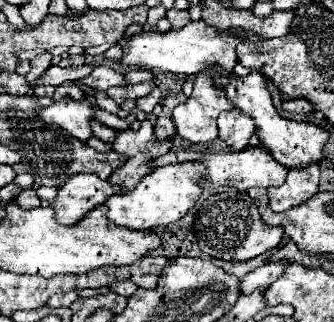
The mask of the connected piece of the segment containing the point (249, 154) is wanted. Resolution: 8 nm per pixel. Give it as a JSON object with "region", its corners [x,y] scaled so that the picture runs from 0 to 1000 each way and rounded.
{"region":[[[766,453],[766,460],[737,460],[725,472],[671,472],[671,478],[605,478],[605,472],[503,472],[491,484],[479,484],[473,497],[461,497],[461,516],[491,516],[509,503],[557,503],[557,497],[593,497],[605,509],[617,509],[623,522],[623,553],[605,559],[605,584],[647,584],[647,578],[707,578],[713,590],[743,590],[754,578],[778,578],[778,584],[808,584],[808,578],[844,578],[862,540],[862,522],[850,522],[844,509],[826,509],[826,497],[814,497],[814,484],[802,484],[802,472],[790,472],[790,460]]]}

